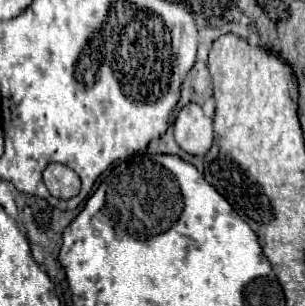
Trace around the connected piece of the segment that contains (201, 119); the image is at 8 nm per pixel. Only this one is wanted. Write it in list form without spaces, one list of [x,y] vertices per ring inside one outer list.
[[[197,103],[185,105],[175,119],[175,141],[191,155],[205,155],[213,141],[213,119]]]

